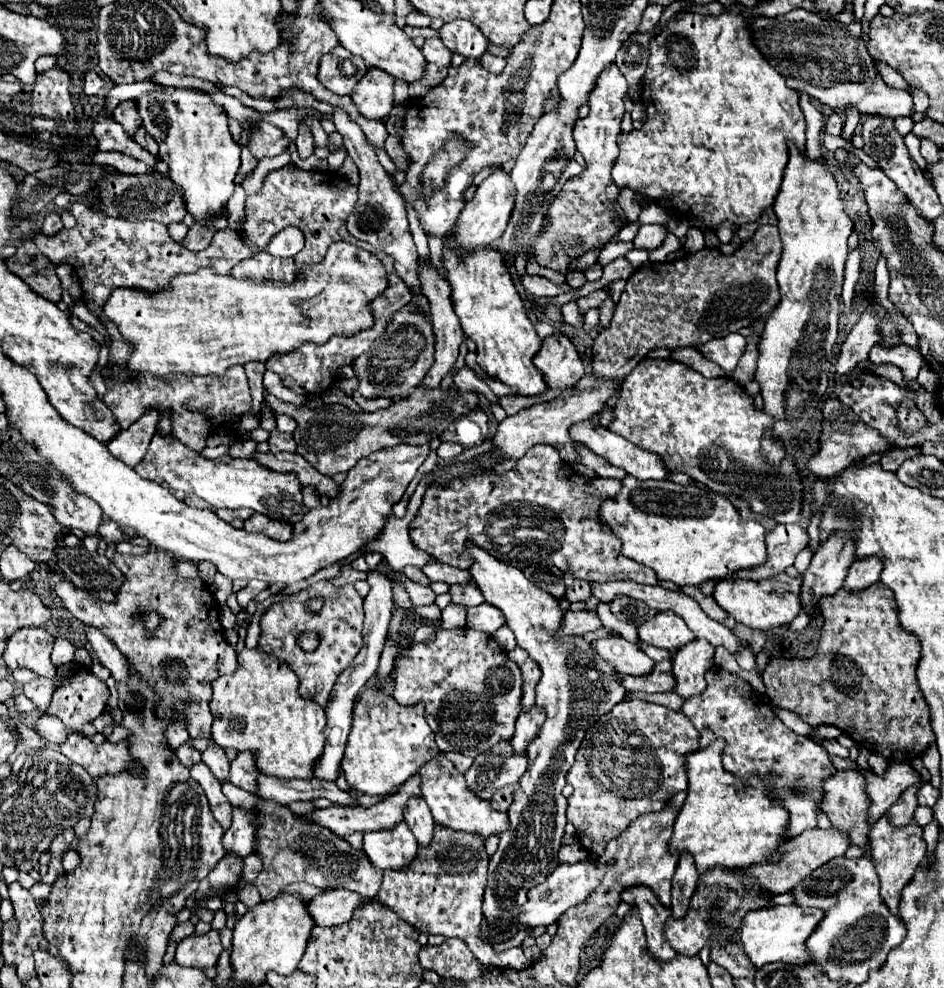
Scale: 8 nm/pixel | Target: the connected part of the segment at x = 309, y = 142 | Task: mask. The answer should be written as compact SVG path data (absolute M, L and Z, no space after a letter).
M300 122L298 126L298 138L296 138L296 148L300 158L308 158L314 152L314 140L312 140L312 132L308 128L308 124Z

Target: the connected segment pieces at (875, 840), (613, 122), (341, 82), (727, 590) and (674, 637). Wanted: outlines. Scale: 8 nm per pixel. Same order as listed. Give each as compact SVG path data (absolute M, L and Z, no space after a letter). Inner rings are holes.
M882 816L878 822L872 824L872 830L870 830L870 856L872 856L872 860L876 864L876 872L880 876L880 894L884 898L886 906L890 908L890 912L900 918L898 904L900 904L902 890L912 882L912 876L916 874L918 868L928 866L922 828L916 822L912 822L906 828L892 828L888 818Z
M612 62L606 70L600 72L594 90L588 96L588 106L590 106L590 114L586 118L578 118L574 124L574 142L578 152L586 158L586 170L576 178L570 178L568 184L562 188L562 192L558 194L558 198L552 202L552 206L548 208L548 218L550 218L550 228L548 232L540 234L540 238L536 238L534 250L536 250L536 262L542 266L548 266L556 272L566 272L568 264L580 256L584 250L594 248L594 246L602 246L608 242L608 238L612 238L620 228L612 224L614 216L624 220L622 210L618 210L616 204L616 196L618 196L618 186L614 184L612 176L610 176L610 168L614 162L614 156L618 156L618 146L616 146L616 138L620 134L620 122L624 116L624 98L628 96L628 82L624 78L624 74L618 70L618 66ZM566 236L580 236L586 244L586 248L578 250L578 252L552 252L552 244L558 240L564 240Z
M340 44L322 56L318 66L318 80L334 94L352 94L358 80L366 74L362 58L346 52Z
M776 574L766 580L722 580L716 584L712 598L716 604L726 610L730 616L734 616L740 624L758 628L758 630L770 630L774 626L782 626L794 620L794 616L802 610L798 592L800 592L802 578L790 578L788 574Z
M670 610L658 612L638 626L638 636L644 644L664 650L678 650L694 640L694 634L684 624L684 620Z

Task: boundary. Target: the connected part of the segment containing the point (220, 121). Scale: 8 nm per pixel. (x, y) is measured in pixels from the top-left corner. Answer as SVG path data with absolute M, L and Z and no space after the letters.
M166 88L156 96L140 96L142 126L156 138L160 160L168 164L168 178L182 188L186 212L194 222L212 226L234 194L234 178L240 170L240 146L228 132L228 116L208 94L184 88Z

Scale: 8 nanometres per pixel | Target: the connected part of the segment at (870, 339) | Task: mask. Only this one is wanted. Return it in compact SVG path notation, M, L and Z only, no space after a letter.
M866 310L842 344L840 358L836 362L836 374L850 374L860 362L866 362L870 348L878 340L878 320L874 318L872 310Z

